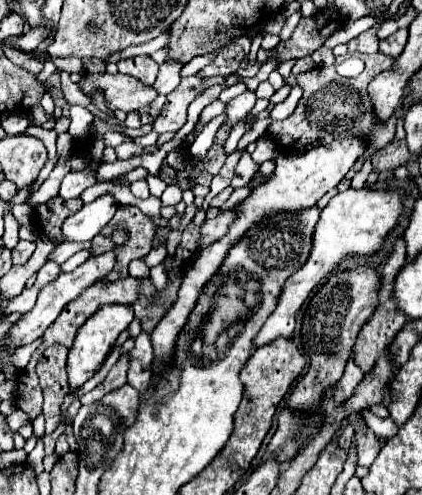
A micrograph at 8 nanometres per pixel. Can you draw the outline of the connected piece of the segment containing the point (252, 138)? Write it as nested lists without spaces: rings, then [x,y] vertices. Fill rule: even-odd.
[[[269,116],[256,121],[253,125],[252,130],[249,133],[245,133],[240,139],[237,145],[237,149],[245,149],[250,143],[255,142],[259,137],[263,135],[263,133],[266,132],[270,124],[271,120]]]

